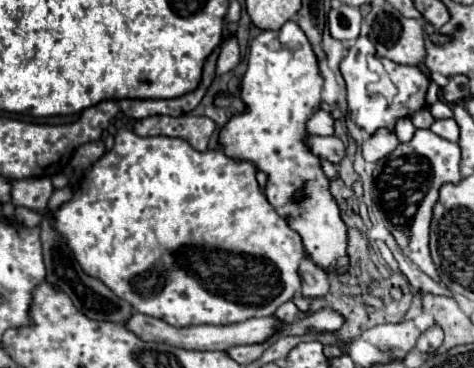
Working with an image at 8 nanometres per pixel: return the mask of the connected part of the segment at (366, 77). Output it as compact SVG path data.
M359 37L357 43L349 49L345 59L341 61L341 73L343 73L345 83L347 83L347 107L349 107L347 115L353 123L357 123L369 135L373 135L377 129L395 131L395 123L399 119L411 117L415 111L425 107L425 93L427 93L427 87L429 87L429 79L421 73L419 67L405 67L405 65L397 65L393 61L387 61L385 71L389 73L391 81L397 87L395 97L391 101L387 101L383 95L373 93L369 89L369 85L377 81L377 73L369 71L369 67L367 67L367 53L369 51L375 51L375 45L367 37Z

